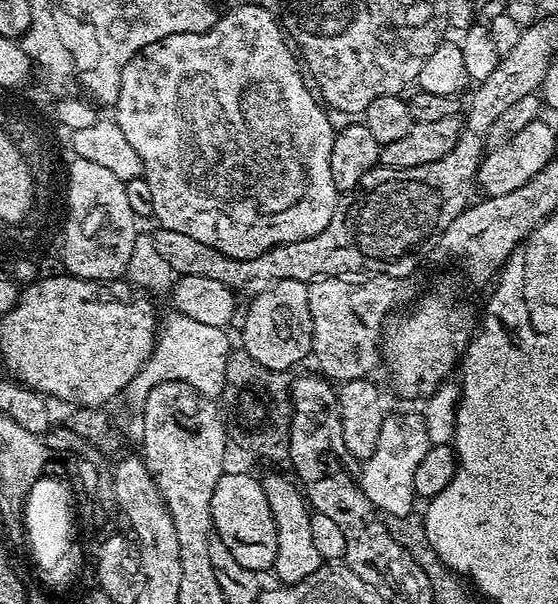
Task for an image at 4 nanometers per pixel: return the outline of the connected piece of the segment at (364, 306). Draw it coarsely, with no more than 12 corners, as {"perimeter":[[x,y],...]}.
{"perimeter":[[400,280],[308,286],[313,359],[328,380],[380,366]]}

